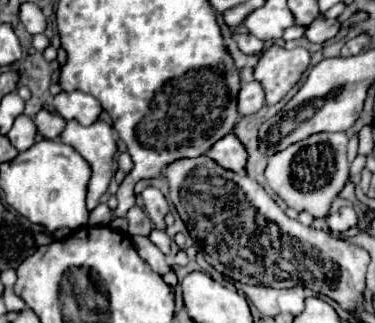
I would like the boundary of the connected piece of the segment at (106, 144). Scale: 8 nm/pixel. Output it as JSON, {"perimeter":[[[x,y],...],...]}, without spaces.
{"perimeter":[[[69,120],[61,134],[61,142],[75,148],[93,166],[87,192],[87,210],[91,212],[113,178],[113,158],[117,154],[113,128],[103,120],[97,120],[91,126],[81,126],[77,120]]]}

